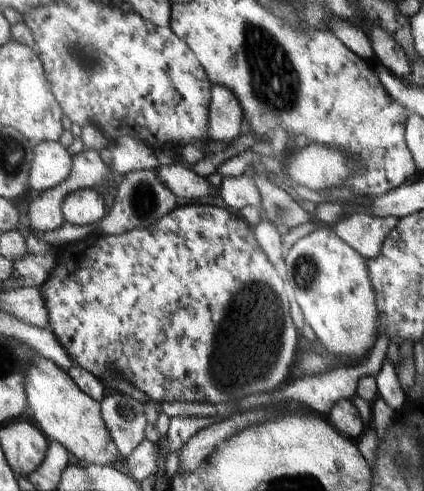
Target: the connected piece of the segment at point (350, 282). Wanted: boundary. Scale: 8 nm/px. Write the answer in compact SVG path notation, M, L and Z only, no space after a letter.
M322 225L319 230L298 239L286 252L284 260L293 276L295 300L301 306L305 320L309 322L318 342L336 357L346 357L358 362L367 356L378 337L379 317L366 258L345 244L331 227Z

